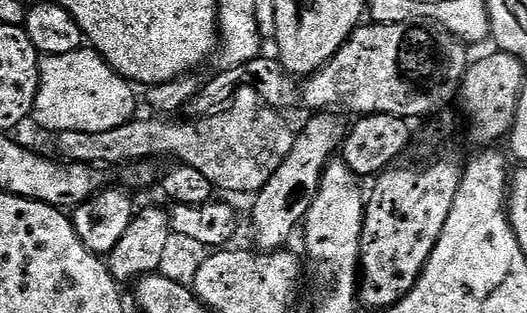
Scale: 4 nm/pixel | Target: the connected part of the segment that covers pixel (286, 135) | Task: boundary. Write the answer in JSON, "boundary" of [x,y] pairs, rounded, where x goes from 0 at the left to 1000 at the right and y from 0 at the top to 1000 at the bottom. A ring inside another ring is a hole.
{"boundary":[[[457,275],[448,297],[448,313],[433,335],[433,348],[421,355],[414,371],[397,377],[374,377],[370,383],[321,383],[311,371],[281,371],[288,377],[260,374],[249,390],[231,396],[224,409],[209,409],[201,422],[125,422],[112,419],[104,431],[104,489],[116,508],[129,518],[152,518],[157,530],[192,537],[190,530],[228,530],[233,518],[264,521],[268,511],[288,511],[311,505],[317,492],[336,492],[340,514],[361,537],[376,537],[391,575],[412,610],[435,607],[440,620],[484,623],[488,607],[495,607],[528,550],[535,511],[550,498],[550,473],[558,460],[562,428],[546,406],[546,390],[539,380],[541,367],[520,339],[509,339],[482,294],[482,281]]]}

